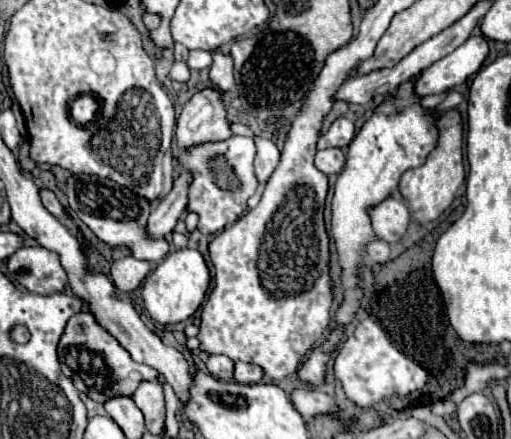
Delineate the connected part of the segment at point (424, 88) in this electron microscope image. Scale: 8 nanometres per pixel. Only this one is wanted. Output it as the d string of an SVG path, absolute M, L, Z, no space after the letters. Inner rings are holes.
M471 35L453 53L441 57L437 63L429 65L423 71L423 75L415 83L417 95L427 97L455 89L457 85L465 83L467 77L479 71L487 55L489 55L487 39L483 35Z

